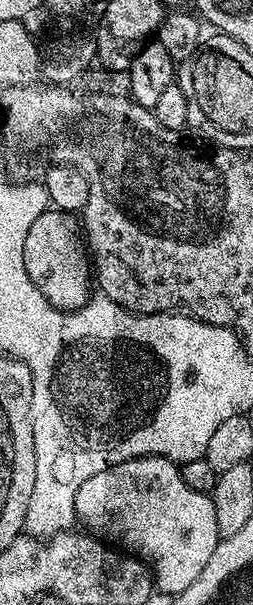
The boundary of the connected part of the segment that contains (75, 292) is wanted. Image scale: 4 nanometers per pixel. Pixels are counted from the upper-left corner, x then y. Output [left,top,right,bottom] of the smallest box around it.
[23,210,93,312]

